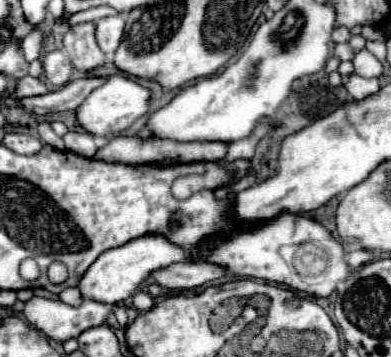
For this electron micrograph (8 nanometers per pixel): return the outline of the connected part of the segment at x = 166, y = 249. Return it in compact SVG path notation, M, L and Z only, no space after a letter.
M145 235L145 237L139 237L139 239L125 243L121 247L115 247L115 249L101 253L97 257L97 261L93 261L93 265L85 271L85 275L77 287L79 287L83 299L93 299L99 303L115 305L115 303L127 299L129 295L133 295L139 289L139 283L143 279L147 279L147 275L151 271L167 267L167 265L177 263L177 261L185 261L185 259L189 259L189 253L185 249L169 243L161 235Z

